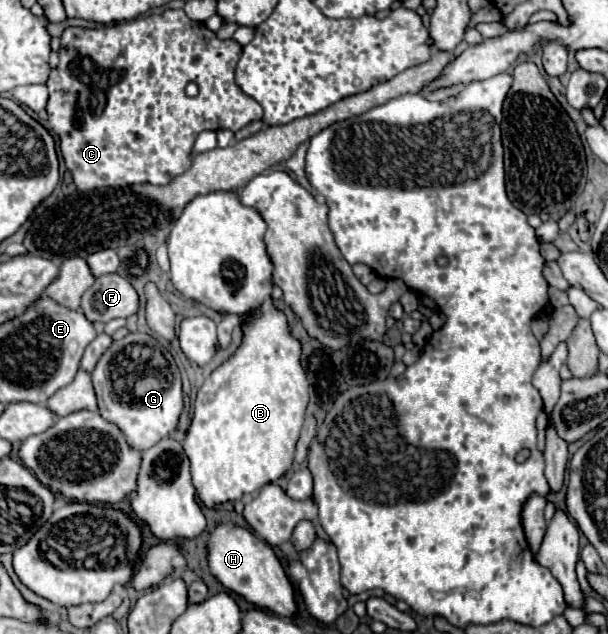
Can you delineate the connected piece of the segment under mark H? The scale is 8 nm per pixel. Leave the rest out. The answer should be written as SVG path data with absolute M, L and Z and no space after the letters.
M217 526L209 538L209 568L213 576L229 590L241 594L247 602L269 610L281 618L297 614L293 584L289 582L277 554L259 536L241 526Z

